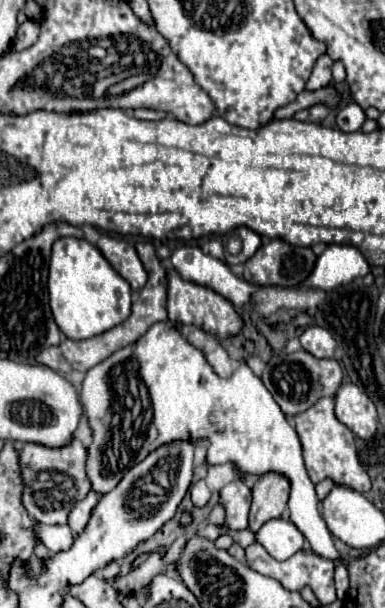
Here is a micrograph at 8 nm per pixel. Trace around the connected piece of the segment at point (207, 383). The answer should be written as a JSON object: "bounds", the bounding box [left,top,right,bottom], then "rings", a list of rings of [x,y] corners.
{"bounds":[81,320,339,560],"rings":[[[165,320],[153,324],[135,344],[117,350],[107,360],[91,368],[87,372],[87,378],[83,380],[81,402],[89,426],[93,428],[93,444],[87,450],[87,474],[97,494],[107,494],[109,490],[113,490],[131,466],[145,460],[149,452],[157,450],[163,444],[175,440],[189,440],[189,442],[207,440],[209,448],[205,462],[209,466],[231,462],[243,478],[263,476],[265,472],[277,472],[285,476],[291,482],[291,492],[287,502],[291,512],[291,522],[303,532],[303,536],[311,544],[311,550],[317,556],[325,560],[339,558],[339,552],[333,544],[333,534],[329,532],[325,520],[317,512],[315,486],[309,480],[303,462],[301,454],[303,448],[299,436],[295,428],[287,422],[285,414],[281,412],[279,404],[273,400],[269,390],[263,386],[261,378],[245,362],[241,362],[237,372],[233,372],[229,378],[217,376],[211,364],[207,362],[205,354],[181,336],[181,332],[177,330],[177,322]]]}

